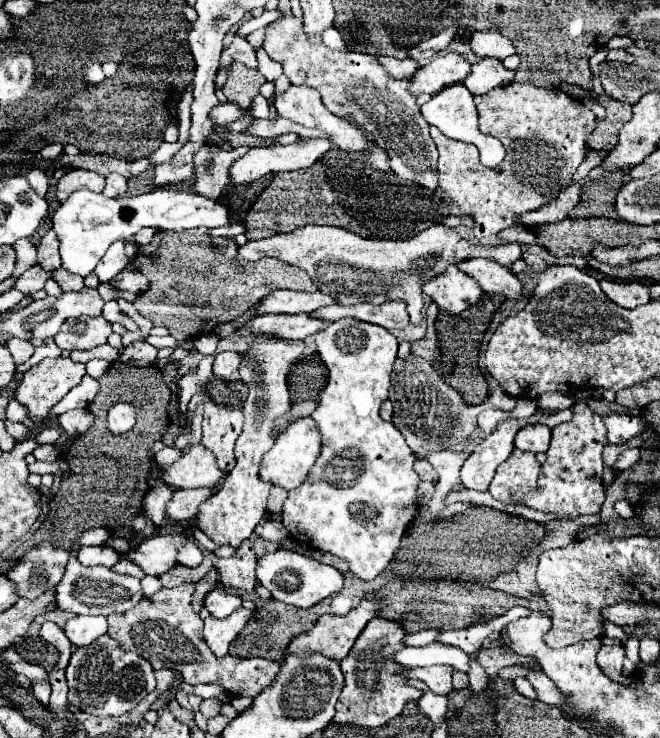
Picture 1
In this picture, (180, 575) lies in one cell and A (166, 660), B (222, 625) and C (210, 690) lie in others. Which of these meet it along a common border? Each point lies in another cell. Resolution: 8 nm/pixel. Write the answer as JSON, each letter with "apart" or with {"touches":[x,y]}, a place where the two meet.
{"A":{"touches":[179,585]},"B":"apart","C":"apart"}

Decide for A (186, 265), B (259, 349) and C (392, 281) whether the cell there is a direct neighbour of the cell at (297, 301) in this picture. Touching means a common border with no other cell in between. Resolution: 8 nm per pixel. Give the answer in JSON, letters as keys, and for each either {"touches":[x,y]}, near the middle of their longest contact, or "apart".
{"A":{"touches":[286,289]},"B":"apart","C":{"touches":[328,293]}}

